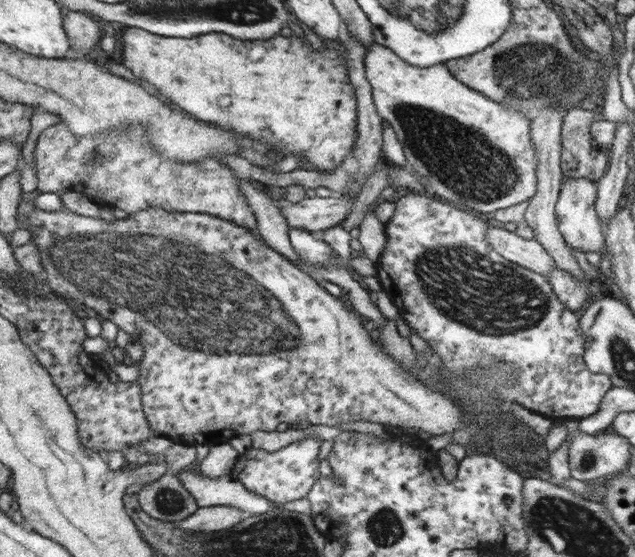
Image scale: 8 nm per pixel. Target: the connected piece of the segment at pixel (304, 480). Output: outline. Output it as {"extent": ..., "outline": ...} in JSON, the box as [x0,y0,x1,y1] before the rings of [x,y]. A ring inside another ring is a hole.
{"extent":[233,437,321,503],"outline":[[[305,437],[301,441],[295,441],[291,445],[269,453],[263,449],[252,448],[240,457],[238,464],[234,467],[233,477],[241,481],[253,493],[258,493],[276,503],[289,503],[295,499],[303,499],[309,489],[313,489],[319,477],[319,453],[321,441],[317,437]]]}

